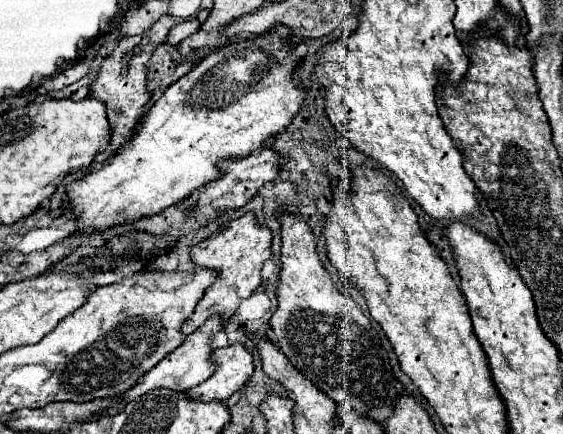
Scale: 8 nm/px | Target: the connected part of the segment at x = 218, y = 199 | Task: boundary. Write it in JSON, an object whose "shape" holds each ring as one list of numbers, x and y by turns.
{"shape":[[262,147,258,153,252,153,248,157,242,159,234,159,230,163,222,165,224,175,216,181,212,181,210,185,206,185,204,189,200,189,198,193,198,221,206,223,210,219,216,219,224,209,236,209,236,207,244,207,264,183,276,181,280,177,280,153,272,147]]}

